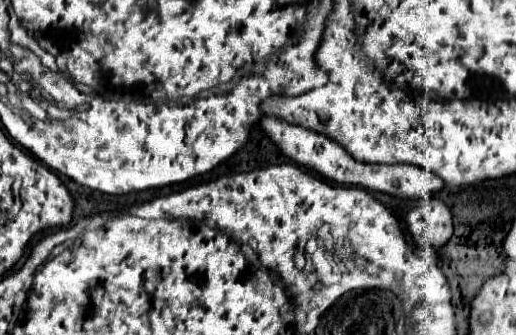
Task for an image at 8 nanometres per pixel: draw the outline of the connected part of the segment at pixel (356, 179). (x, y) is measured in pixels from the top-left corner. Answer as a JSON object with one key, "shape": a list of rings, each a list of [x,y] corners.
{"shape":[[[261,118],[259,122],[261,130],[269,136],[269,140],[279,148],[279,152],[283,156],[287,156],[289,160],[293,160],[299,166],[305,166],[313,172],[317,172],[319,176],[337,182],[341,186],[361,186],[365,190],[373,190],[373,192],[383,192],[395,198],[409,198],[409,200],[425,200],[435,196],[437,192],[443,190],[443,182],[441,178],[437,178],[435,174],[429,174],[427,170],[421,170],[419,166],[405,166],[405,164],[393,164],[393,166],[369,166],[369,164],[361,164],[361,162],[353,162],[353,158],[349,158],[349,154],[337,146],[337,142],[305,130],[301,126],[293,126],[287,124],[283,120],[277,118]]]}

